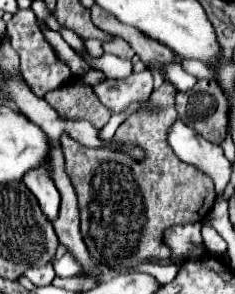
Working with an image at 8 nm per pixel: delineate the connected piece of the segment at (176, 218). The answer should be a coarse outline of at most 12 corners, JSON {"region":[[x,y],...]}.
{"region":[[163,83],[117,129],[143,163],[59,139],[89,255],[115,271],[171,257],[213,181],[167,143]]}

